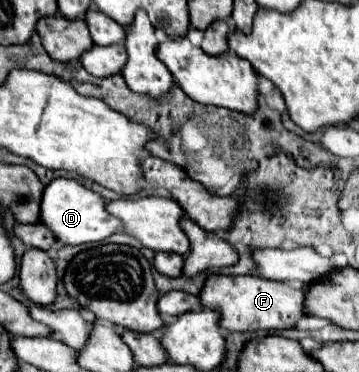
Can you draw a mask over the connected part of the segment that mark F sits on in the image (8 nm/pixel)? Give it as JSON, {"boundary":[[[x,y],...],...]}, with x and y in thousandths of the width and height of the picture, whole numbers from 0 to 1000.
{"boundary":[[[585,739],[557,788],[563,820],[602,820],[613,836],[613,879],[630,890],[780,890],[825,879],[847,841],[847,777],[808,772],[786,755],[747,755],[719,739]]]}

